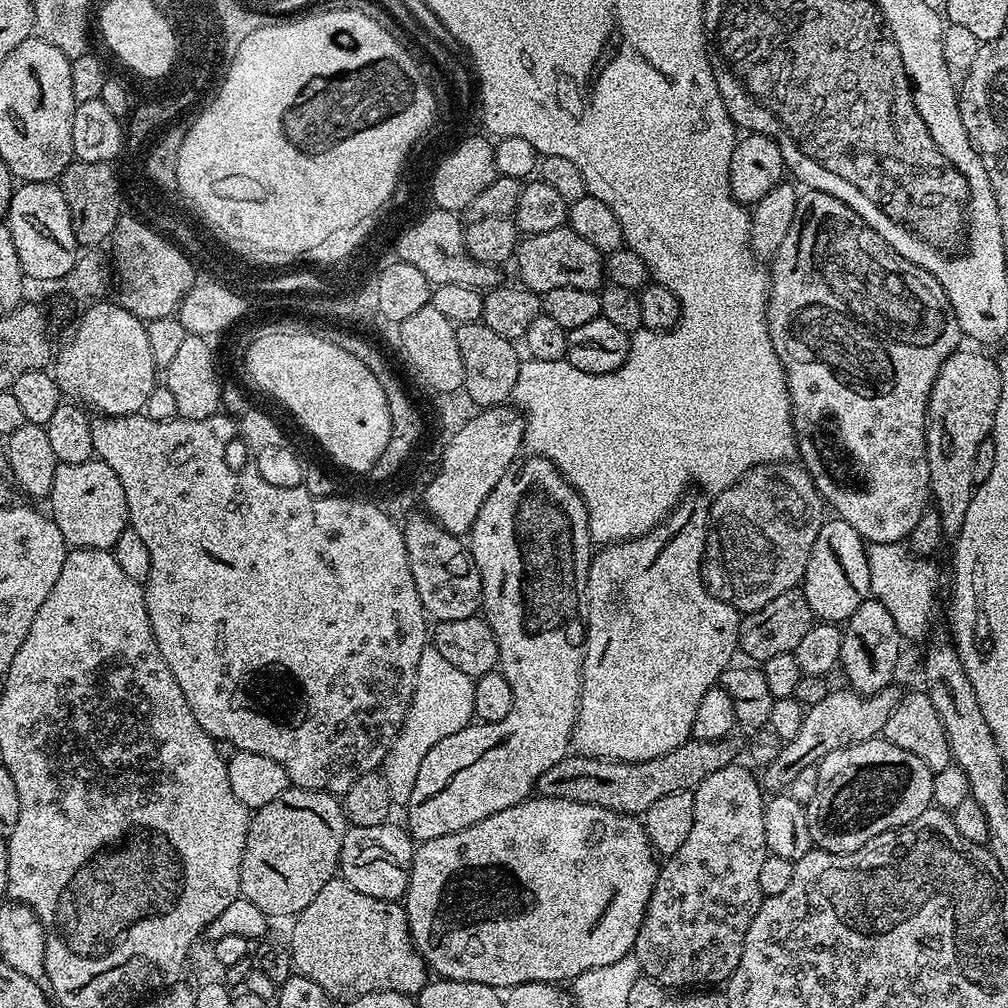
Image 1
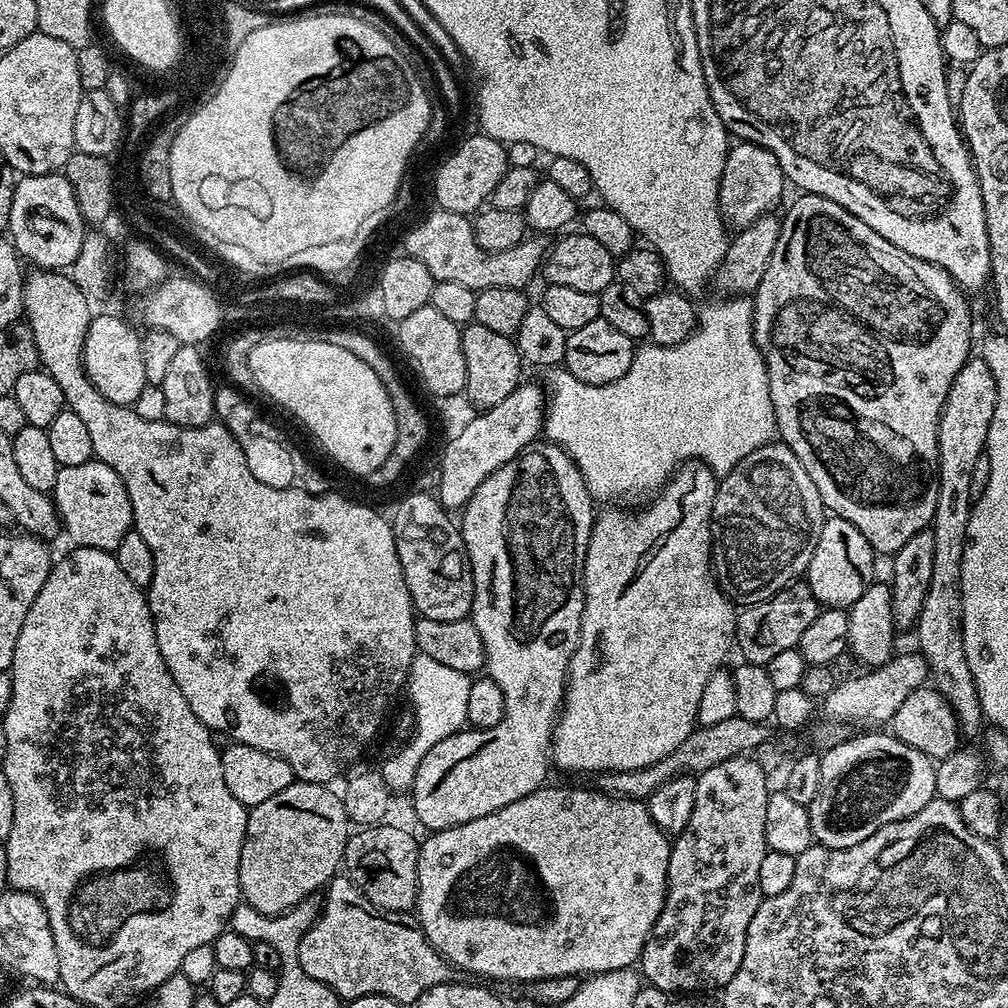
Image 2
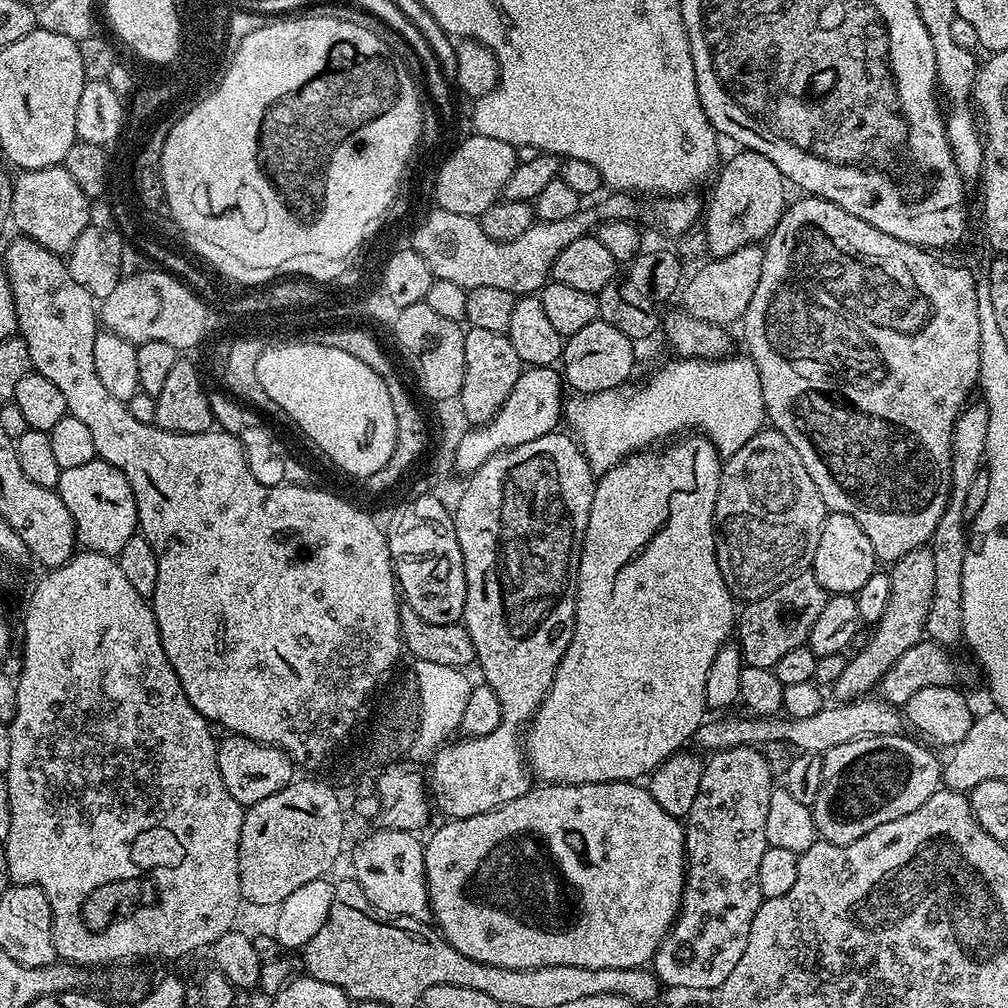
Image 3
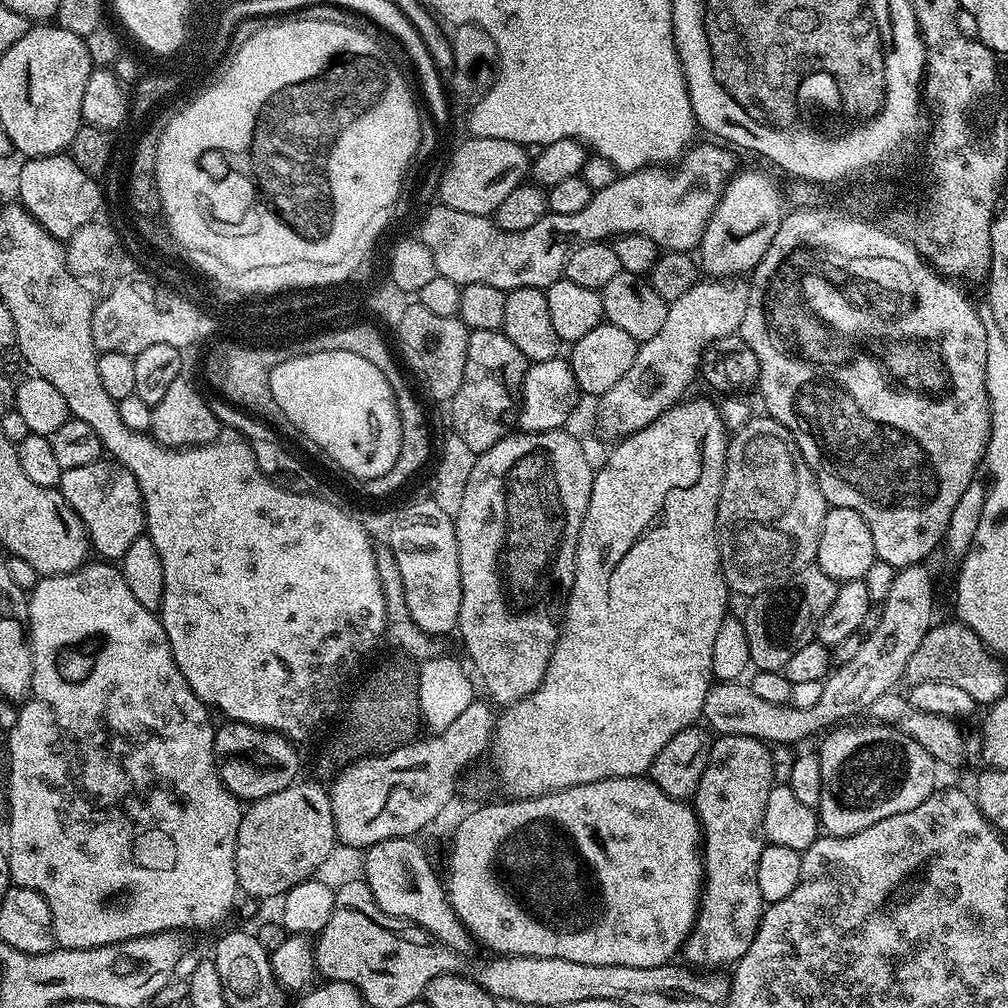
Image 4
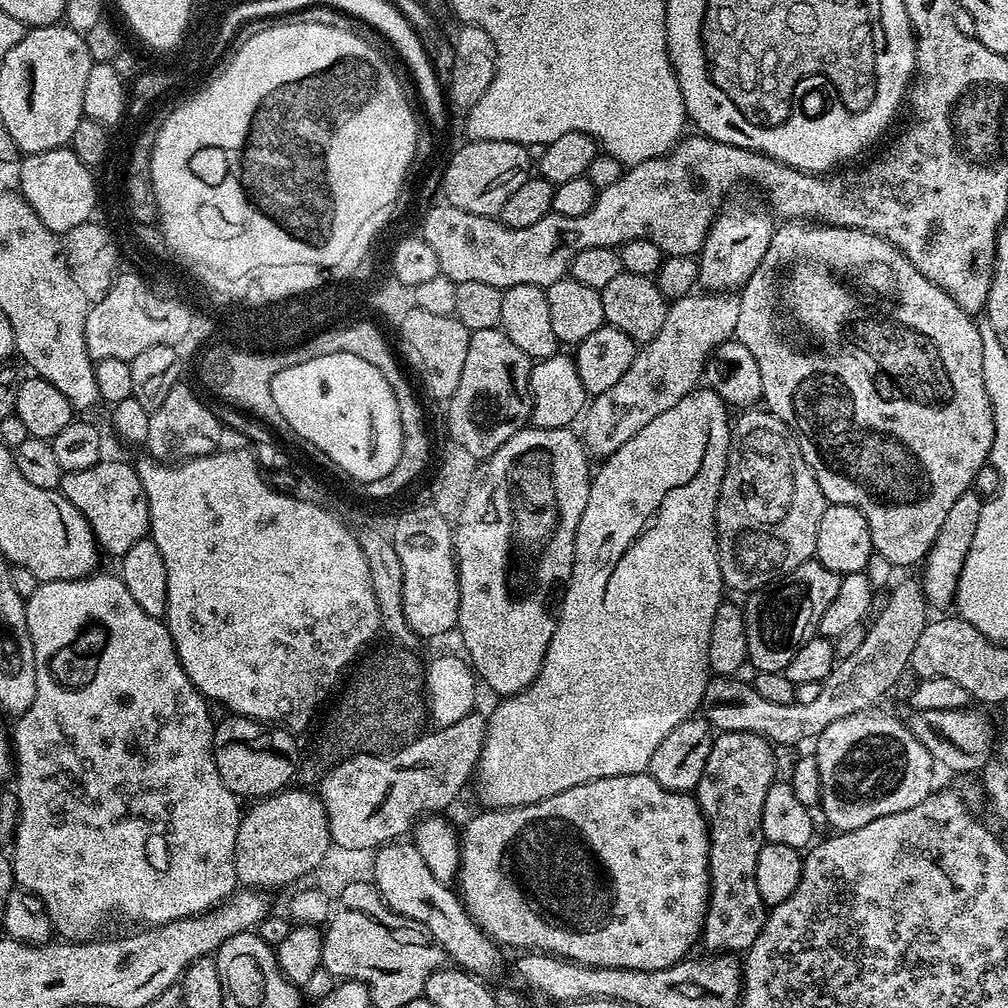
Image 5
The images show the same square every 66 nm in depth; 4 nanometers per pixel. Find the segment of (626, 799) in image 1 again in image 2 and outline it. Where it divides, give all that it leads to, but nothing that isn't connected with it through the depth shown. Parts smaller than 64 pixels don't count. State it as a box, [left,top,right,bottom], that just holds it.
[599,715,770,798]

